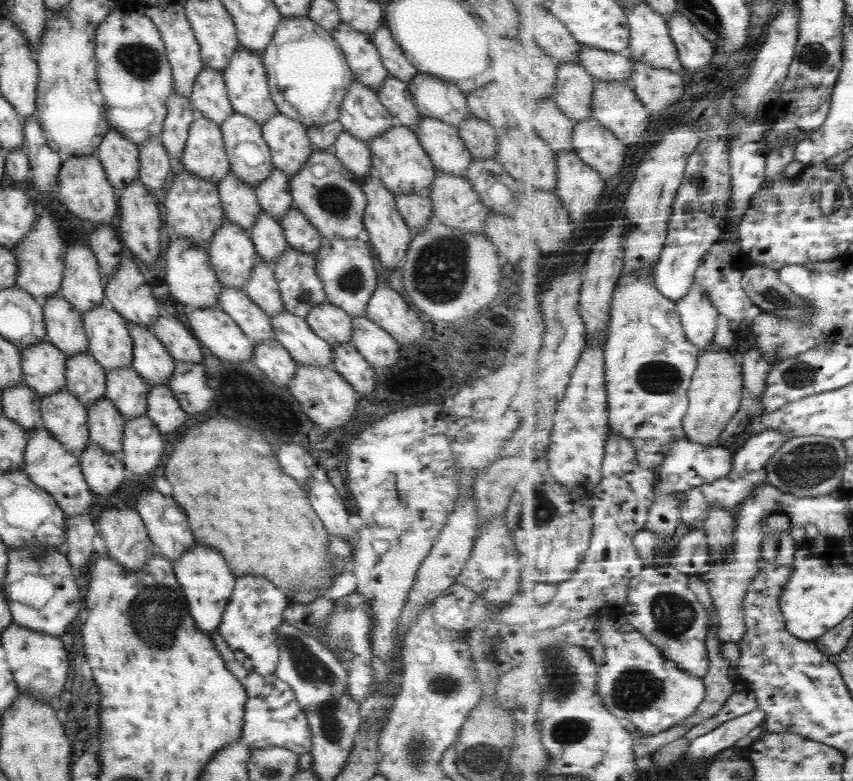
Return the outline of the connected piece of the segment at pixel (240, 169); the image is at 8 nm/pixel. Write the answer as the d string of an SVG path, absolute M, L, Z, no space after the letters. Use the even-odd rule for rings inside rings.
M233 112L219 127L229 160L229 172L254 188L266 180L270 176L273 162L270 149L263 140L261 125L239 112Z

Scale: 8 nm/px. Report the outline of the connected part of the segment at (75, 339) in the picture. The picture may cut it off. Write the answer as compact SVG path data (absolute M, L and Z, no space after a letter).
M57 292L41 306L46 325L45 340L69 357L87 351L88 340L83 328L83 316Z

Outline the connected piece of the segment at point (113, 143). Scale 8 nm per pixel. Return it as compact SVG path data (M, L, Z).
M110 128L102 137L96 155L117 196L122 194L126 185L139 174L138 146L114 128Z

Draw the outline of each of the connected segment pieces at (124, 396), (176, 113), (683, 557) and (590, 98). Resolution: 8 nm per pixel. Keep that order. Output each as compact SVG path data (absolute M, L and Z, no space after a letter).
M130 367L112 369L105 373L105 396L126 420L146 415L149 385Z
M173 91L167 100L166 116L162 132L159 134L169 158L176 158L179 161L186 147L190 125L194 121L190 103L188 96Z
M691 530L681 539L678 556L674 556L674 566L683 573L702 576L710 571L712 561L711 546L707 530Z
M562 62L558 73L558 106L574 120L588 120L593 116L593 104L598 78L581 63Z

